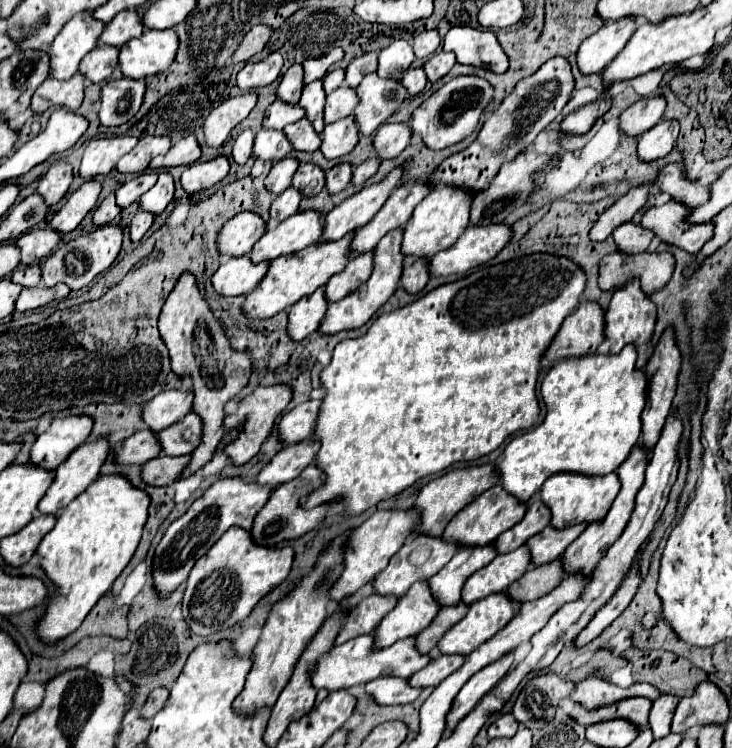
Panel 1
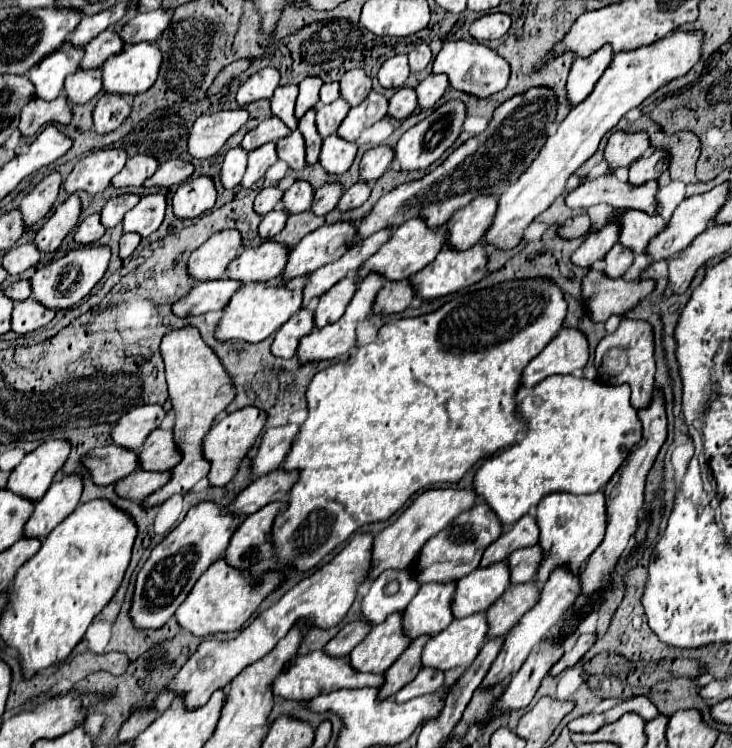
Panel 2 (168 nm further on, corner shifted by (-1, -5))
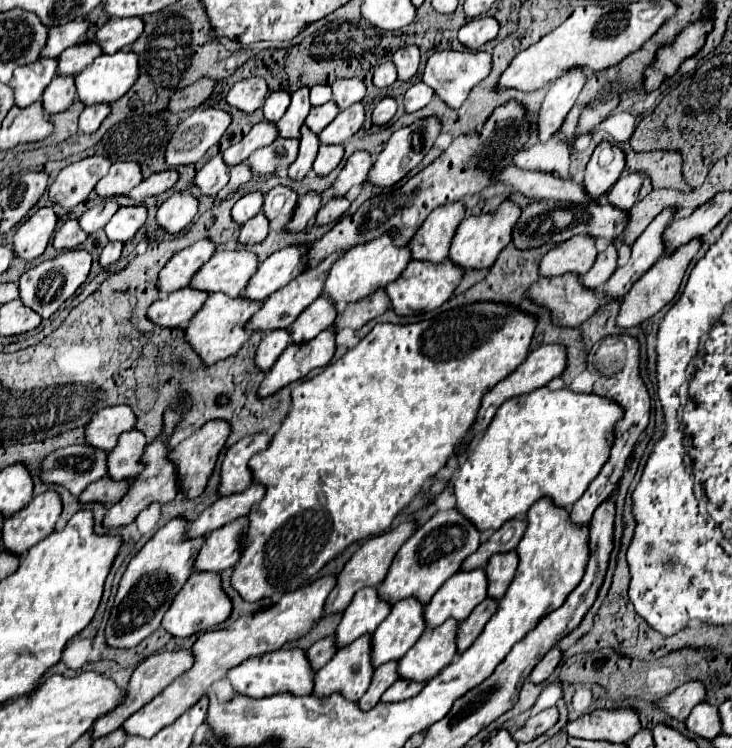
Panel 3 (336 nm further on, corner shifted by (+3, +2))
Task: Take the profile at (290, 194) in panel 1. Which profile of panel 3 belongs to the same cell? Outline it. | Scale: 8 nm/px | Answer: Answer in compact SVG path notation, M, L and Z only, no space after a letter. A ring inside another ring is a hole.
M262 212L256 214L252 220L248 220L242 226L238 242L240 244L258 244L258 242L262 242L268 236L268 224L270 222L266 220L266 216L262 216Z

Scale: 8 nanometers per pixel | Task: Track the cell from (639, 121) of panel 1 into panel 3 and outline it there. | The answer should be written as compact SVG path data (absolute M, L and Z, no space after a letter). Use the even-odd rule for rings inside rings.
M608 142L596 146L584 172L584 190L592 202L598 202L616 184L624 164L624 152L618 146Z

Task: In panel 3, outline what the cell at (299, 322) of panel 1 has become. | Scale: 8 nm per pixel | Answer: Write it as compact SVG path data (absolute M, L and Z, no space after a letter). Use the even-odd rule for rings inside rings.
M276 330L266 334L266 338L260 342L258 350L256 350L256 360L254 364L258 364L258 368L262 368L262 372L268 372L278 356L282 354L282 350L290 344L290 334L288 330Z

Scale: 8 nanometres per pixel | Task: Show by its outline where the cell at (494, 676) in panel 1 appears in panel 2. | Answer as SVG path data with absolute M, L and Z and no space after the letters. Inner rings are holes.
M556 567L554 573L550 573L550 579L546 579L546 583L542 587L540 601L520 619L520 623L512 631L508 631L502 651L498 653L490 671L486 673L482 687L492 687L494 683L500 683L502 679L516 673L522 667L522 663L526 661L526 657L538 647L542 637L546 637L564 619L564 615L570 609L570 603L574 603L574 599L578 599L578 575L570 575L570 571L566 571L566 567Z

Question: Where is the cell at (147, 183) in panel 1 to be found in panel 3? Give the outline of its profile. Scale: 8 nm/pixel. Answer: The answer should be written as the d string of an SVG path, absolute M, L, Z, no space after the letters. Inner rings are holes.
M108 198L106 202L102 204L96 204L92 206L90 210L86 210L80 218L78 218L78 224L80 228L86 232L86 234L94 234L96 230L104 228L108 224L108 220L114 216L114 212L118 210L118 204L114 198Z

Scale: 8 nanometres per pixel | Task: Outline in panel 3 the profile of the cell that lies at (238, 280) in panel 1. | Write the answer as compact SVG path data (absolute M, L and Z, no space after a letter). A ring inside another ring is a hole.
M182 288L168 296L158 298L146 312L146 318L154 326L162 328L184 328L188 320L202 308L206 292L198 292L192 288Z

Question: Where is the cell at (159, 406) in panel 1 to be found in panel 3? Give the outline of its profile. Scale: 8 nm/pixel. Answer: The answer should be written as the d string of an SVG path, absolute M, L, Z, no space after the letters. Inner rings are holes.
M126 404L102 408L84 426L84 444L110 452L118 436L126 430L132 430L134 422L136 418L132 414L132 408Z

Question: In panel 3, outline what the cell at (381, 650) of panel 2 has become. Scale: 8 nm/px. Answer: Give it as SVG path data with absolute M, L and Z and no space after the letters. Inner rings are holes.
M360 636L354 644L344 646L332 660L316 672L312 694L318 698L334 692L350 702L358 702L368 690L374 670L370 666L370 636Z

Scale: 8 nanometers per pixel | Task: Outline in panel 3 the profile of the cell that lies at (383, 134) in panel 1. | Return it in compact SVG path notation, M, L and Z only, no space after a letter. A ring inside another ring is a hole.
M354 152L346 160L346 164L344 164L342 172L338 174L338 178L334 180L334 184L332 184L332 196L334 198L344 196L352 186L364 184L366 176L368 176L368 172L372 168L372 164L374 162L372 162L372 156L368 152Z

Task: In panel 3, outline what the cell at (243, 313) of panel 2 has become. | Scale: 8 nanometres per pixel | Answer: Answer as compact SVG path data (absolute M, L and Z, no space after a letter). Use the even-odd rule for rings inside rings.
M222 292L210 294L204 306L194 314L194 318L188 322L184 328L184 340L190 344L190 348L202 358L204 366L212 366L218 360L224 360L228 356L234 356L240 346L250 338L250 332L244 330L244 324L250 320L250 316L262 306L262 302L252 302L252 300L242 300L240 298L230 298Z

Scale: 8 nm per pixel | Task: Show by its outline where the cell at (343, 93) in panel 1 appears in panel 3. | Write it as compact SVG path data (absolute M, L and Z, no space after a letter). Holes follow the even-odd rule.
M326 102L326 104L322 104L322 106L316 106L316 108L310 110L310 114L308 114L308 118L306 118L306 126L308 126L314 134L318 134L318 132L322 132L322 130L336 118L338 112L340 112L340 110L338 110L338 106L336 106L334 102Z

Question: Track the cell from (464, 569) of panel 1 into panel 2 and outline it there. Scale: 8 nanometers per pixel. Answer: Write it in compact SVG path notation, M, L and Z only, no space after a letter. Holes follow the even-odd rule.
M426 583L418 591L418 595L410 601L410 605L404 611L404 631L416 639L420 635L436 635L442 629L446 629L454 621L452 613L452 597L456 591L456 583L450 583L450 587L442 587L442 583Z

